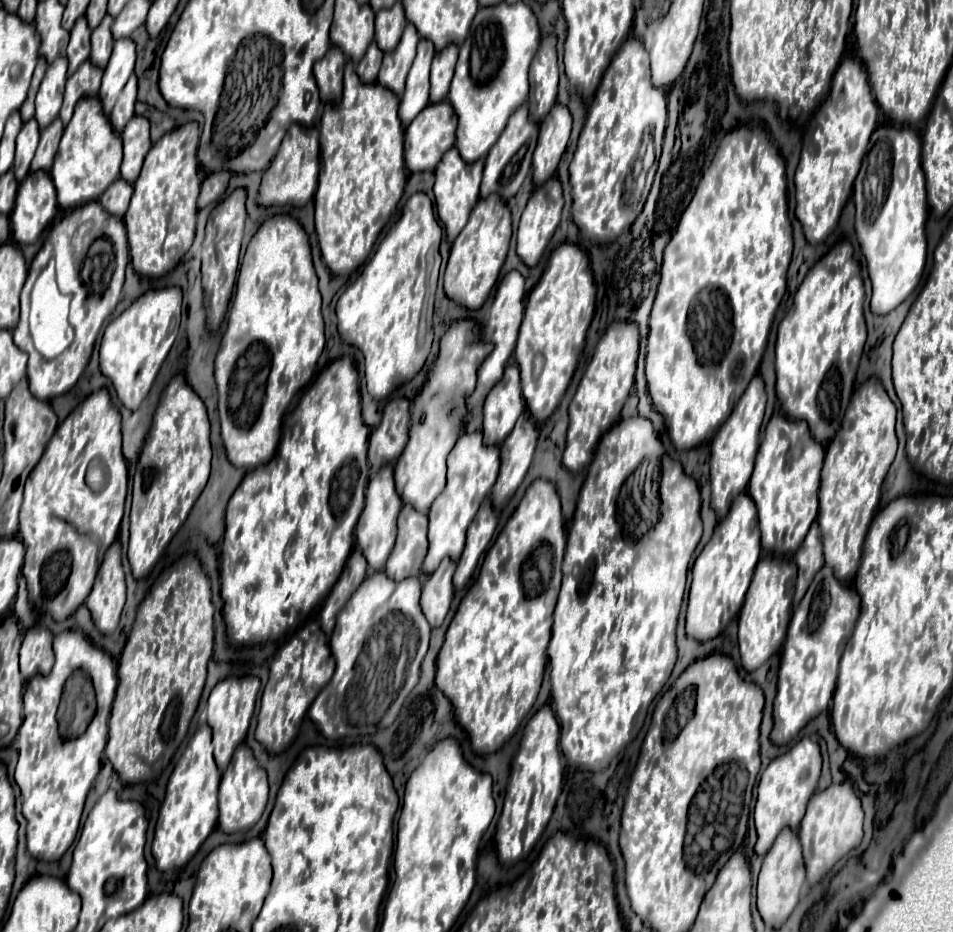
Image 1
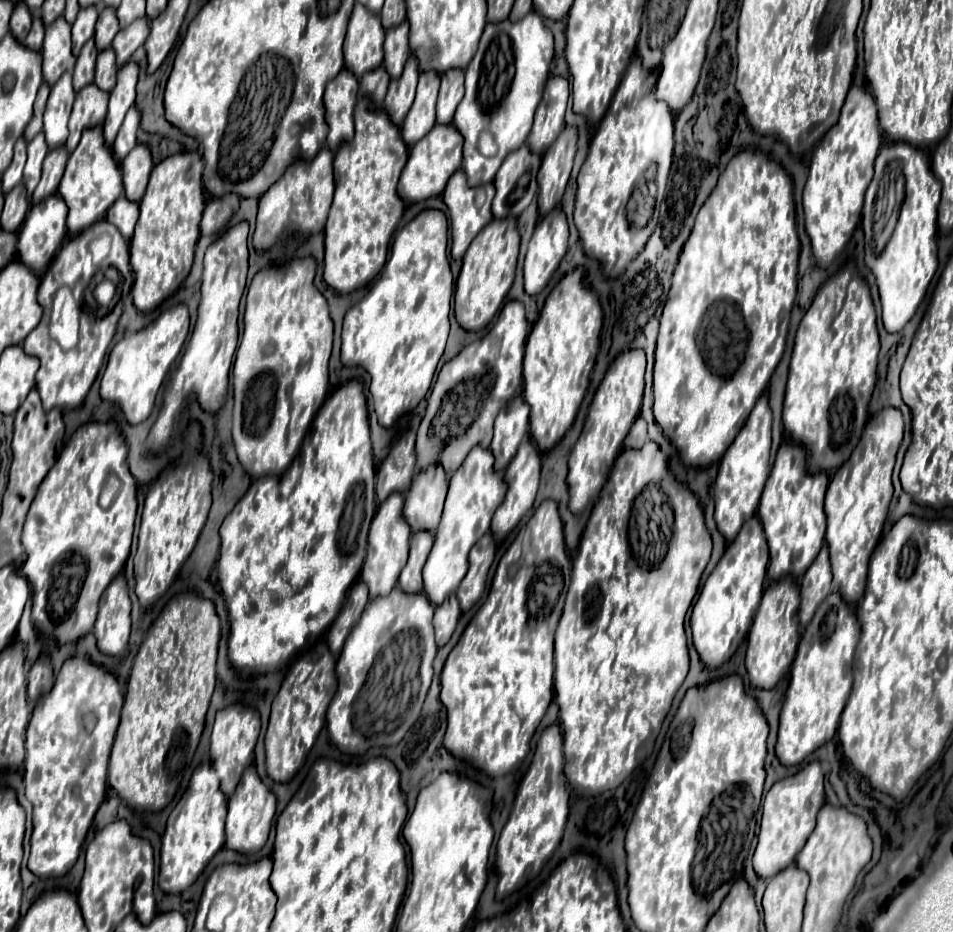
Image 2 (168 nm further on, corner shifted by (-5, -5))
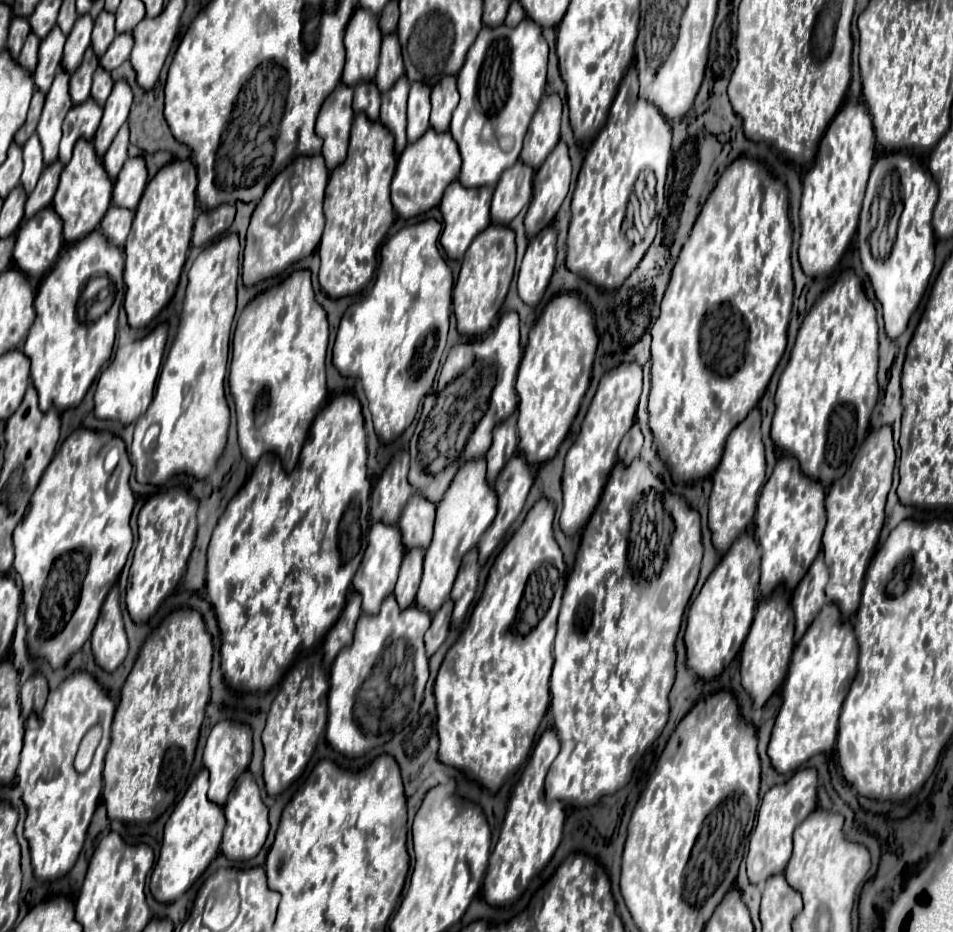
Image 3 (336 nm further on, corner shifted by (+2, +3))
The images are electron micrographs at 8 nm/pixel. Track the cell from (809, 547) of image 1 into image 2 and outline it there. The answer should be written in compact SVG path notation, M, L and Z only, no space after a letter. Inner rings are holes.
M827 547L821 549L813 565L807 569L801 581L801 607L799 607L799 621L805 627L821 601L831 593L831 567L829 567L829 553Z

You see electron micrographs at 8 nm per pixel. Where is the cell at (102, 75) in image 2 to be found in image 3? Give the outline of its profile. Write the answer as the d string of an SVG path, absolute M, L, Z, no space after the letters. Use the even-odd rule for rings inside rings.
M98 65L98 71L94 71L94 83L92 83L92 99L98 103L98 105L104 105L110 91L112 91L112 77L106 69L102 69L102 65Z

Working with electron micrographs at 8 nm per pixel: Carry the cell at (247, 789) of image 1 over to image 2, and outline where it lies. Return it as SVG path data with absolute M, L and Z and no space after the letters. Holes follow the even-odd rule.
M247 767L241 783L237 785L237 791L229 797L229 815L227 815L227 849L233 849L237 853L257 853L267 843L273 815L275 815L275 795L263 785L259 779L255 767Z

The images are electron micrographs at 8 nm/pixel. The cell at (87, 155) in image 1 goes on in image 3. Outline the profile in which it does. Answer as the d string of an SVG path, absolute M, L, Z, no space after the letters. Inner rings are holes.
M78 139L70 163L62 169L60 183L52 201L54 211L64 221L64 239L68 243L74 243L82 239L86 233L90 233L92 229L96 229L110 203L112 203L112 179L106 175L106 169L98 159L92 141Z

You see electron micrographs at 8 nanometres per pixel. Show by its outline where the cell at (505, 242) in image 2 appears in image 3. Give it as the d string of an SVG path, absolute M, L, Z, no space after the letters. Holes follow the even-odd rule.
M492 223L474 237L462 259L460 275L452 291L452 309L458 321L458 331L462 335L480 335L490 329L508 293L514 275L514 261L516 261L516 245L514 245L514 231L510 227Z

